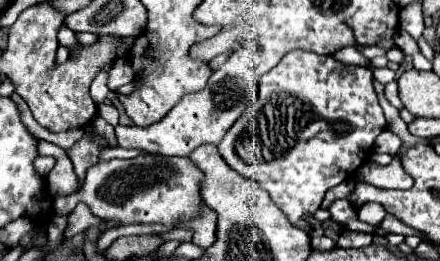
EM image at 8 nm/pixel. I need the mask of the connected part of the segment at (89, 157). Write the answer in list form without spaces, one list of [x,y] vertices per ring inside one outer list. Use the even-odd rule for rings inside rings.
[[[89,126],[89,128],[85,128],[85,136],[83,136],[71,150],[67,150],[69,158],[73,160],[75,174],[77,174],[79,180],[85,178],[89,166],[95,166],[95,164],[99,162],[99,152],[101,152],[103,146],[105,146],[105,140],[101,140],[101,138],[93,132],[93,128]],[[91,134],[95,136],[95,140],[89,138]]]

